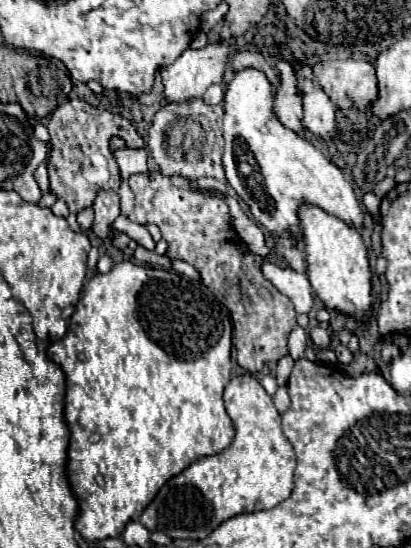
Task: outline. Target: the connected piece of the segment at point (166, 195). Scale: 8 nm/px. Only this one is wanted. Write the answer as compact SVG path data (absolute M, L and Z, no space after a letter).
M151 172L149 178L145 174L133 174L129 184L137 198L133 220L139 224L157 224L163 240L169 244L167 256L189 262L201 274L203 284L231 312L239 366L255 374L267 362L283 358L287 354L289 332L297 324L297 312L291 300L265 280L261 264L273 262L279 268L289 268L287 262L275 252L269 252L265 258L253 254L235 232L229 206L217 196L193 192L187 178Z

